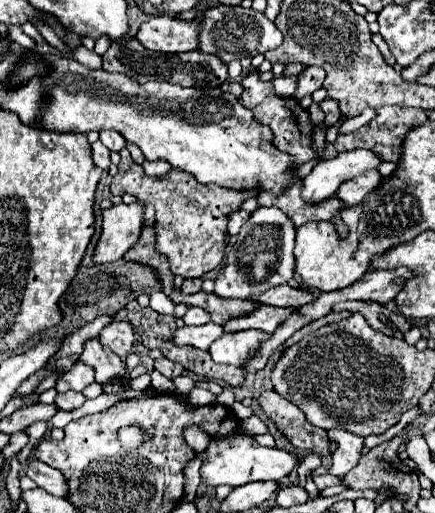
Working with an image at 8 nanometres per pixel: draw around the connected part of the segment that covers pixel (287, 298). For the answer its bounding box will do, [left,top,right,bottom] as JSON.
[251,283,317,307]

